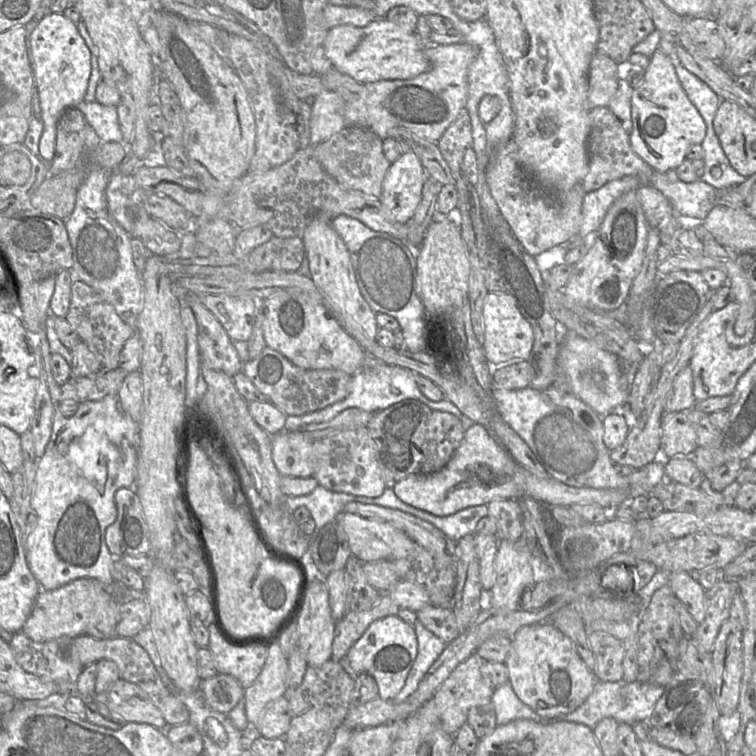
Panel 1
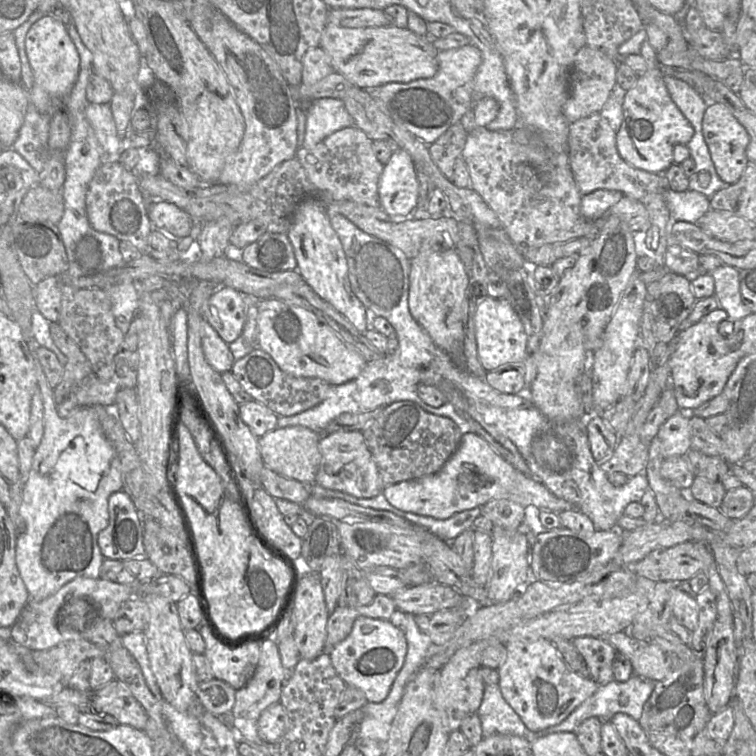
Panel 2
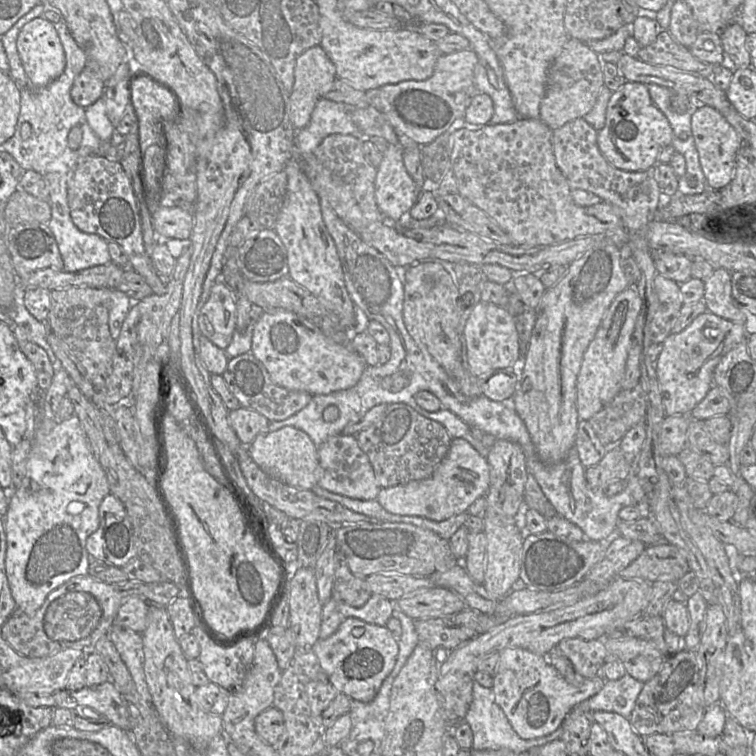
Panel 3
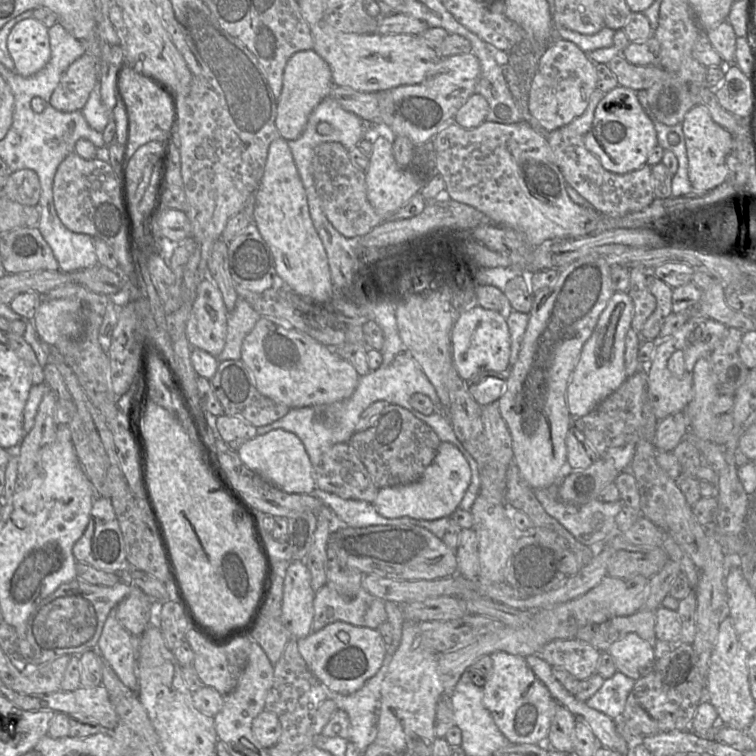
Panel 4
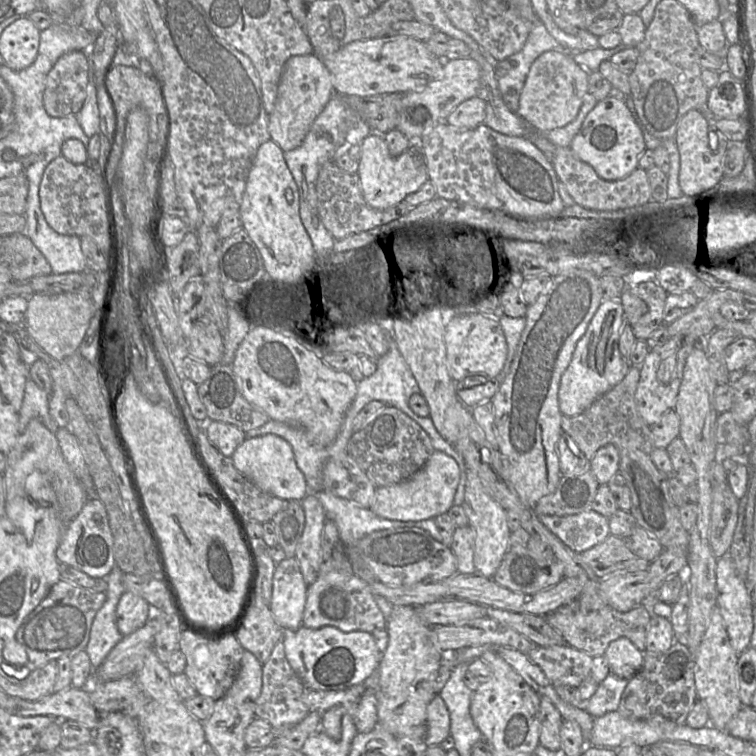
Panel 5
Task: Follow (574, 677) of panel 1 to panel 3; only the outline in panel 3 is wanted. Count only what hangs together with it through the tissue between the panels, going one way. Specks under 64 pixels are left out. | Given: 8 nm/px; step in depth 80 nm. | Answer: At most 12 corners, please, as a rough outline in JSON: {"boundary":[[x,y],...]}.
{"boundary":[[501,650],[491,688],[517,735],[554,732],[597,694],[571,685],[547,656]]}

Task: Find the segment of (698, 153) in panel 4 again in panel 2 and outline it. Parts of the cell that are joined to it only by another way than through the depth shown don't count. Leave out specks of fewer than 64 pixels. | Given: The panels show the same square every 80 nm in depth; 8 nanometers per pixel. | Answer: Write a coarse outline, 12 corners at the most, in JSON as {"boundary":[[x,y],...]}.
{"boundary":[[725,105],[703,113],[702,134],[718,177],[736,182],[749,135]]}

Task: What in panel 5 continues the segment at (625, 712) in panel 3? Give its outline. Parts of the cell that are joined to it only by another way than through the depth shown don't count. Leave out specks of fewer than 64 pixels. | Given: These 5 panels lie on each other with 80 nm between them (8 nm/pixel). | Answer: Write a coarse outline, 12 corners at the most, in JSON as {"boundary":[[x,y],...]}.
{"boundary":[[610,673],[586,701],[594,718],[617,711],[628,680]]}

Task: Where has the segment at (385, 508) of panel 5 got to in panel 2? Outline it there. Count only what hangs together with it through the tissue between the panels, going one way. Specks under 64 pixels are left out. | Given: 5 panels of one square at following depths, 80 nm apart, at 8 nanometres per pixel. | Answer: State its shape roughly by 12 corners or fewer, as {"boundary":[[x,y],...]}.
{"boundary":[[473,432],[438,472],[383,487],[399,510],[447,519],[495,499],[576,509]]}

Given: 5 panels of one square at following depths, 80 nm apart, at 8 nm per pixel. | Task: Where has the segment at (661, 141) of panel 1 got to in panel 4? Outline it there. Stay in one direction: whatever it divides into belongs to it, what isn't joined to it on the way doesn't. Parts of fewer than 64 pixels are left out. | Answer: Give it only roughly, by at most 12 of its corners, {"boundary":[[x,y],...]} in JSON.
{"boundary":[[638,91],[597,105],[584,144],[612,173],[646,165],[658,139]]}

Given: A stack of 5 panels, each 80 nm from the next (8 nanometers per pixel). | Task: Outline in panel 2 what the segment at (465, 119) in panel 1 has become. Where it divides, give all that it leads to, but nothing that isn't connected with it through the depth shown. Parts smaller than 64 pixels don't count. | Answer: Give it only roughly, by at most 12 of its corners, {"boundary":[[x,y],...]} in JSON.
{"boundary":[[458,122],[428,144],[433,162],[452,182],[467,132]]}

